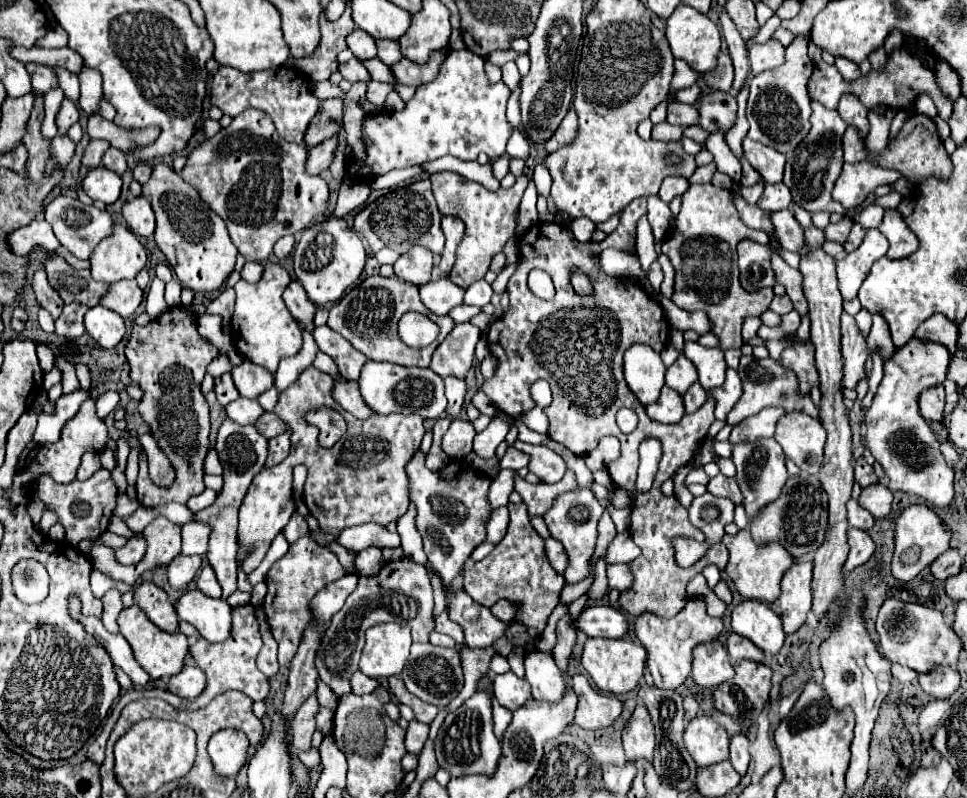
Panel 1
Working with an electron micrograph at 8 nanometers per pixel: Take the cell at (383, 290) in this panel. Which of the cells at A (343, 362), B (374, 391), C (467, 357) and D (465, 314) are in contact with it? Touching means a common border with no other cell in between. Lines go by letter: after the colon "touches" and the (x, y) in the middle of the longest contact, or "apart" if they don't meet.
A: touches (347, 341)
B: touches (397, 364)
C: touches (450, 332)
D: touches (452, 319)

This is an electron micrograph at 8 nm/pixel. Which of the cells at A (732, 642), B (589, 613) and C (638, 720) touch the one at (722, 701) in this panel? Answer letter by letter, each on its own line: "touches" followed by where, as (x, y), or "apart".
A: touches (749, 659)
B: apart
C: apart

